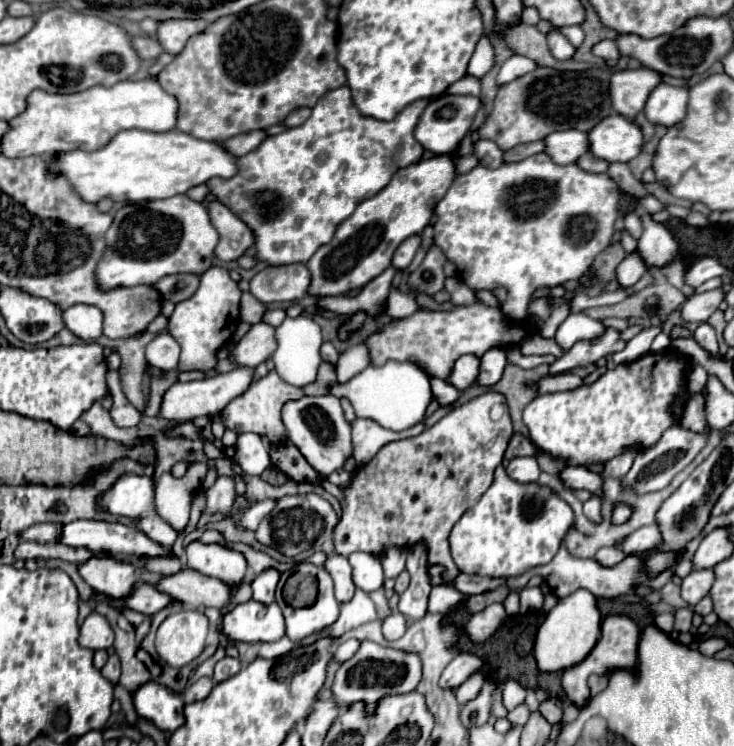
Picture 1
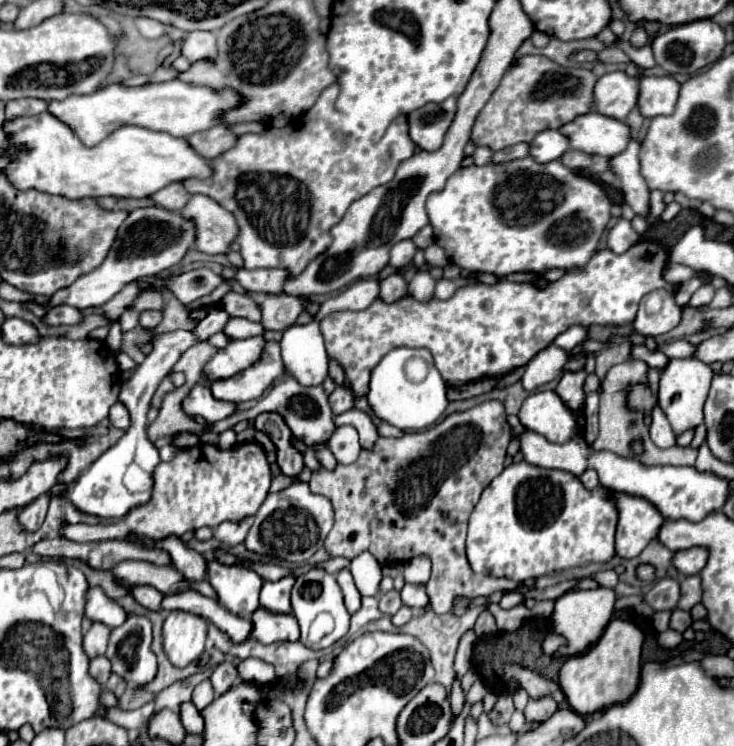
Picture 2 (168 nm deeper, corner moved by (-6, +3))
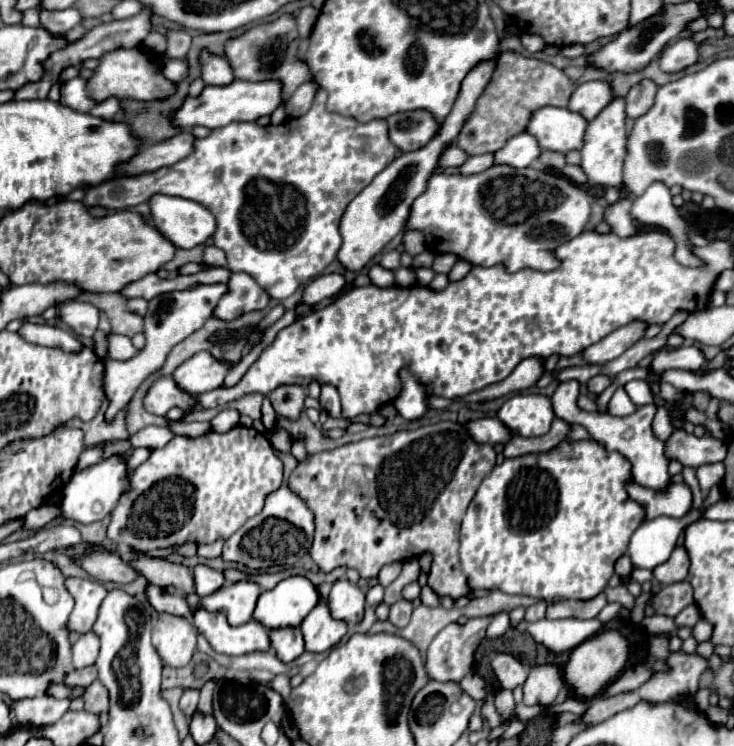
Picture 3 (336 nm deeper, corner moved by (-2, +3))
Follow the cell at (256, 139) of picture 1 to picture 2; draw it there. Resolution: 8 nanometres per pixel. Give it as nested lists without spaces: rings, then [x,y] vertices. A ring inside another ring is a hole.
[[[216,126],[216,128],[210,128],[208,132],[196,132],[188,136],[186,142],[196,150],[196,154],[210,160],[220,156],[220,152],[226,152],[228,148],[232,148],[232,144],[236,142],[236,136],[230,130],[226,130],[226,126]]]

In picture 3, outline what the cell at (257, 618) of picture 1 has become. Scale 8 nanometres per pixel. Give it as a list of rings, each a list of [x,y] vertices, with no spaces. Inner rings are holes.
[[[280,628],[280,632],[270,632],[270,644],[282,662],[292,662],[304,652],[304,638],[300,628]]]

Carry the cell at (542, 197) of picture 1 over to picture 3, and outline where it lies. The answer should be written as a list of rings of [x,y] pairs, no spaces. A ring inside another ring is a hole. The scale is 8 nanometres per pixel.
[[[498,164],[484,172],[478,172],[476,176],[446,172],[434,174],[428,182],[426,192],[414,200],[406,228],[422,232],[426,238],[426,248],[434,254],[448,252],[456,258],[468,260],[474,266],[502,264],[508,272],[518,272],[522,268],[546,272],[560,266],[560,260],[556,260],[556,248],[586,230],[590,212],[590,196],[572,184],[566,176],[536,168],[508,168],[506,164]]]

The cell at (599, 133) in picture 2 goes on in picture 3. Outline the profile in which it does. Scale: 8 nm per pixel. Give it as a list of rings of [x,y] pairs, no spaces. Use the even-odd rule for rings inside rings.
[[[546,106],[534,112],[526,132],[536,136],[542,150],[566,154],[570,150],[580,150],[584,146],[586,128],[588,120],[584,120],[584,116],[568,108]]]

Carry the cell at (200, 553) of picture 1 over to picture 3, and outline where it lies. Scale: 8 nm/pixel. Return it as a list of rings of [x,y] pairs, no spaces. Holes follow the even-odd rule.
[[[240,580],[220,586],[214,594],[204,596],[200,606],[208,612],[224,612],[230,626],[240,626],[252,618],[260,586],[252,580]]]

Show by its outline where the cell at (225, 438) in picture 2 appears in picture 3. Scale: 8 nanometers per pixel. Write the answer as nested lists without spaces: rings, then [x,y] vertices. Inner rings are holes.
[[[222,410],[210,424],[214,432],[224,434],[224,432],[230,432],[234,426],[238,426],[238,418],[240,414],[236,410]]]

